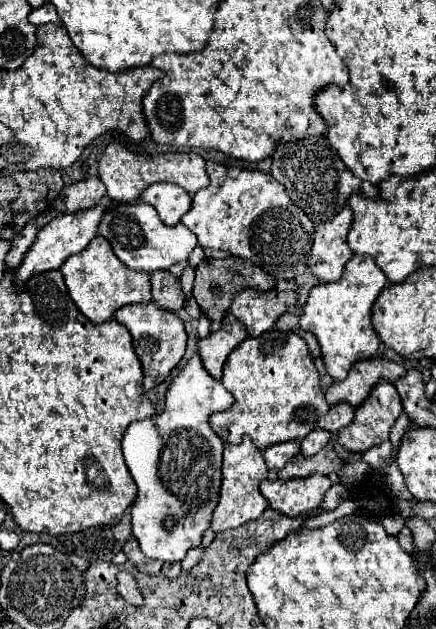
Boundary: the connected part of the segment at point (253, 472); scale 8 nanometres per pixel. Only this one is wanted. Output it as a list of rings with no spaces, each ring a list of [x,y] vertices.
[[[243,437],[243,443],[223,447],[223,485],[219,495],[219,505],[215,509],[211,529],[215,533],[235,529],[251,519],[257,519],[267,509],[267,499],[259,491],[259,483],[267,479],[267,465],[263,451],[251,443],[251,437]]]

